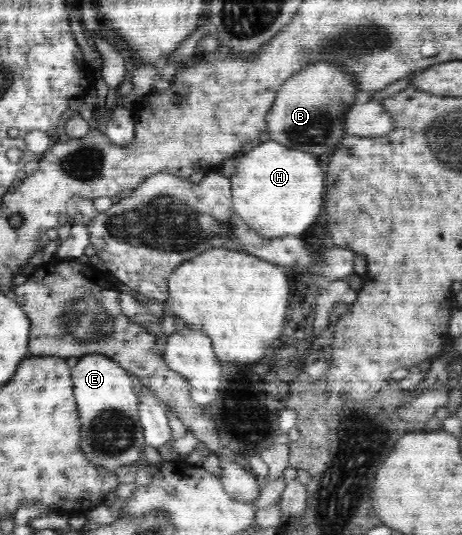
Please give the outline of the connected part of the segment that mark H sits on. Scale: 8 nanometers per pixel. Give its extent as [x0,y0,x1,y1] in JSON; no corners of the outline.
[230,139,326,239]

